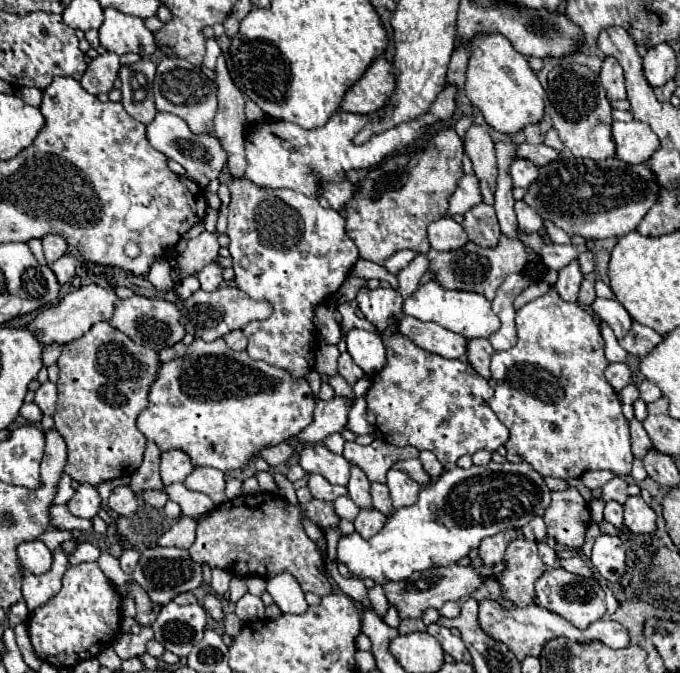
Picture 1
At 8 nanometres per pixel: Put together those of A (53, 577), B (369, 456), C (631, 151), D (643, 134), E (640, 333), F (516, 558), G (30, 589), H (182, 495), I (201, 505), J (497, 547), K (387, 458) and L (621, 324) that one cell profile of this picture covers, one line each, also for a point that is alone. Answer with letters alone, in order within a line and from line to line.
A G
B K
C D
E
F
H I
J
L

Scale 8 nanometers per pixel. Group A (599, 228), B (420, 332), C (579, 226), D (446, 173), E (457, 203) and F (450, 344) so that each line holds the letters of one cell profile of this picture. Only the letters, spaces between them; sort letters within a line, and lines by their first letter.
A C
B F
D
E

